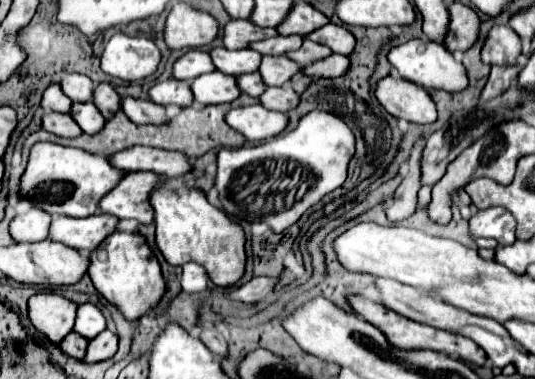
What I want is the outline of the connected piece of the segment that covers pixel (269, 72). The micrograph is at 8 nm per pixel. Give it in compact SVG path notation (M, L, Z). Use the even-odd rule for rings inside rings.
M263 56L259 72L267 86L283 86L301 72L301 66L297 66L287 56Z

